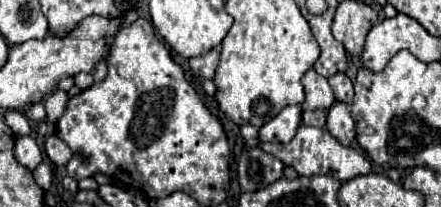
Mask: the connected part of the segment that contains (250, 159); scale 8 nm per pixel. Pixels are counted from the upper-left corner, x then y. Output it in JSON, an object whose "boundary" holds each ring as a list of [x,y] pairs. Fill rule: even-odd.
{"boundary":[[[261,147],[245,149],[237,163],[241,189],[257,191],[267,187],[269,183],[283,177],[283,167],[285,165],[277,157],[273,157],[271,153],[265,153]]]}

